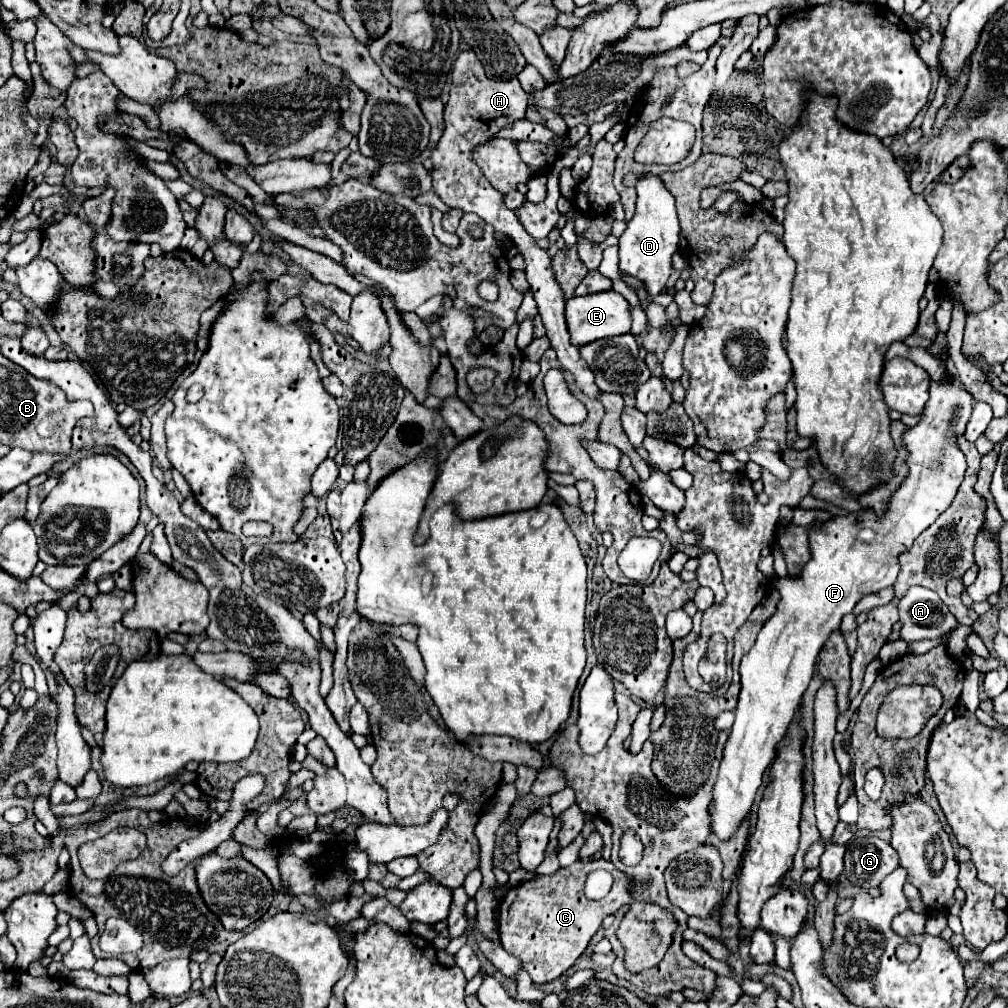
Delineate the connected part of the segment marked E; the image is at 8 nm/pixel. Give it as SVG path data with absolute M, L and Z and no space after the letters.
M614 289L584 295L584 297L572 297L566 301L566 321L568 321L572 345L578 345L578 347L586 345L588 341L624 335L624 333L630 333L630 325L632 325L630 303Z

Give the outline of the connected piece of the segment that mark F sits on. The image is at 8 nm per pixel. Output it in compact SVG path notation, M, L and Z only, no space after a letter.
M948 373L946 379L942 381L932 381L930 399L920 415L920 421L902 433L902 445L908 451L908 457L906 457L908 475L888 499L884 515L878 515L874 507L868 507L866 511L834 515L826 521L814 521L812 527L808 529L810 561L804 565L802 573L786 575L774 581L774 587L780 593L780 601L776 605L776 613L766 621L766 625L758 633L758 639L752 651L742 657L742 663L740 663L742 689L740 689L738 707L736 707L736 721L724 745L724 757L722 757L718 781L714 787L714 799L712 799L714 811L712 811L710 829L720 839L728 839L738 829L740 821L748 815L754 803L756 791L762 783L762 775L768 769L768 765L774 761L776 745L784 737L792 717L796 715L796 709L800 707L802 693L808 689L808 683L814 675L818 653L822 651L830 633L840 629L842 617L846 613L852 613L854 605L864 595L870 595L894 585L900 571L900 565L898 565L900 553L904 553L912 545L912 541L928 525L932 525L940 513L944 513L952 505L956 491L960 483L964 481L964 473L966 473L966 455L956 445L956 439L964 437L972 407L974 407L974 397L962 387L962 383L958 383L958 379L952 373Z

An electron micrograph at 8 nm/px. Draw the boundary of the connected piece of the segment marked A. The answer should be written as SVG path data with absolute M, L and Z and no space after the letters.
M910 587L908 593L898 603L898 613L900 613L900 623L902 623L900 637L904 641L906 639L938 639L946 633L952 633L958 627L958 621L942 603L938 593L924 587Z

